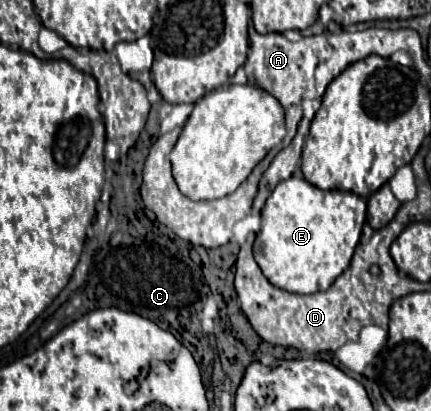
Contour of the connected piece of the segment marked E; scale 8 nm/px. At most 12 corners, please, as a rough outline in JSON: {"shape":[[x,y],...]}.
{"shape":[[301,175],[261,209],[253,255],[291,293],[351,263],[367,203]]}

